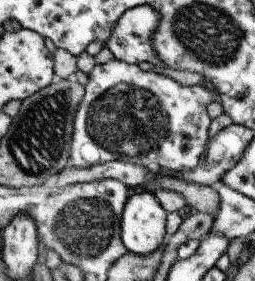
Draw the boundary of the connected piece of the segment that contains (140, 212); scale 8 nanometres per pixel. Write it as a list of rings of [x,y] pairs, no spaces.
[[[135,190],[128,198],[121,220],[121,240],[128,253],[147,256],[164,246],[168,213],[153,193]]]

